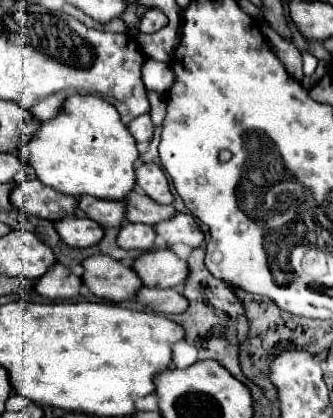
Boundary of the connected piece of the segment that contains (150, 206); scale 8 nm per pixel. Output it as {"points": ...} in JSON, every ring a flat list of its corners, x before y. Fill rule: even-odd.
{"points":[[133,190,133,194,129,194,125,198,125,218,127,218,127,222,139,222,139,218,147,218,147,224,153,226,155,222,151,218,169,220,173,214,175,214,173,206,157,204,147,194,141,194,137,190]]}

